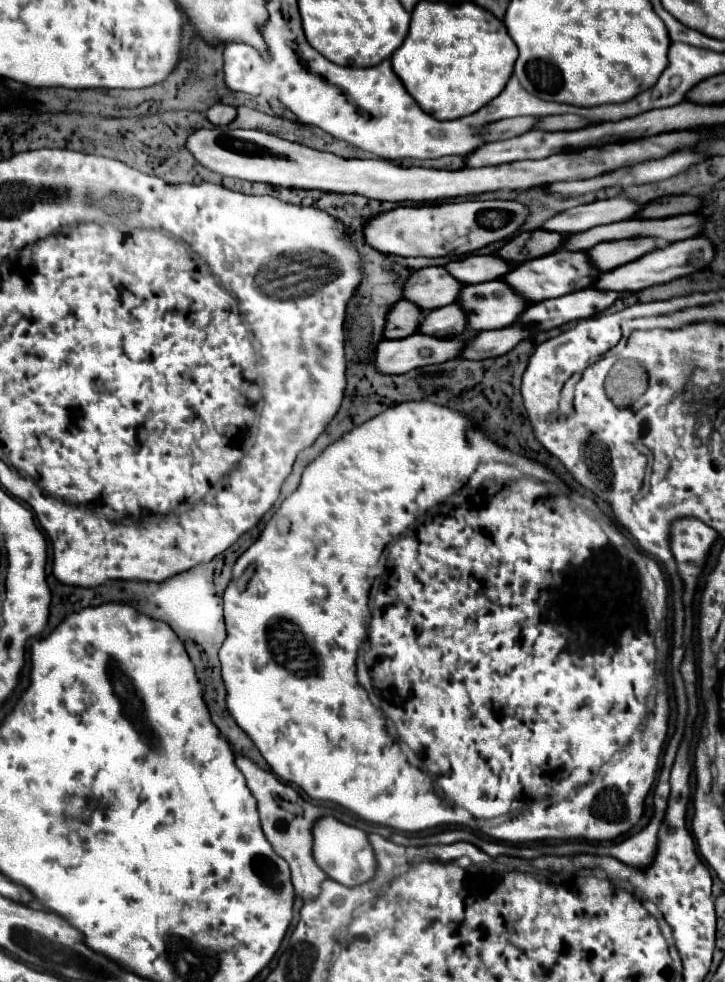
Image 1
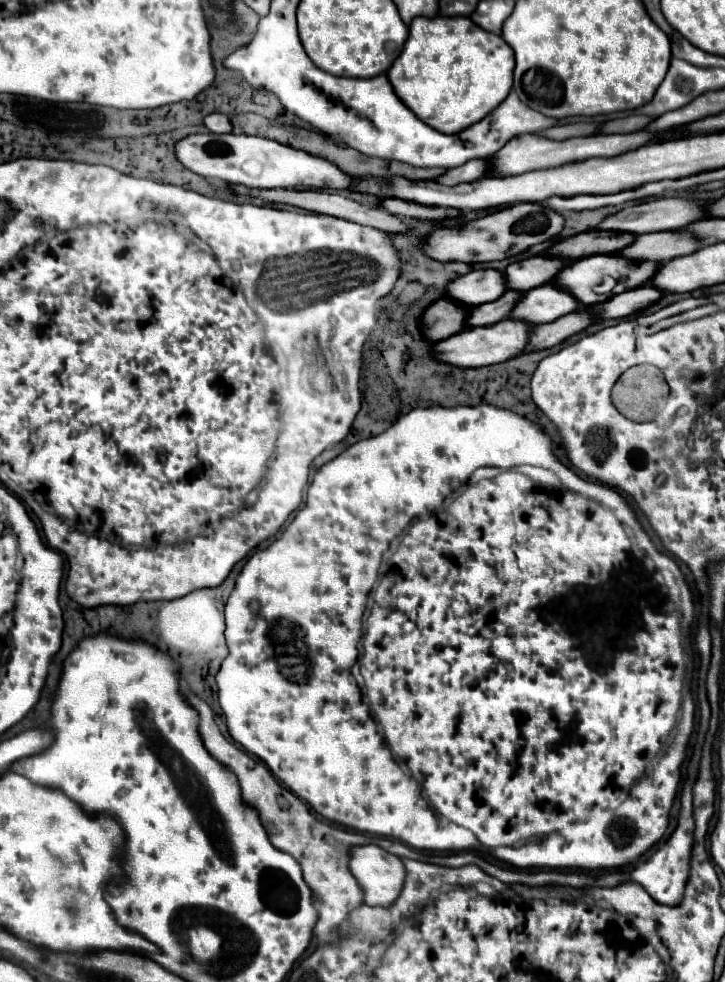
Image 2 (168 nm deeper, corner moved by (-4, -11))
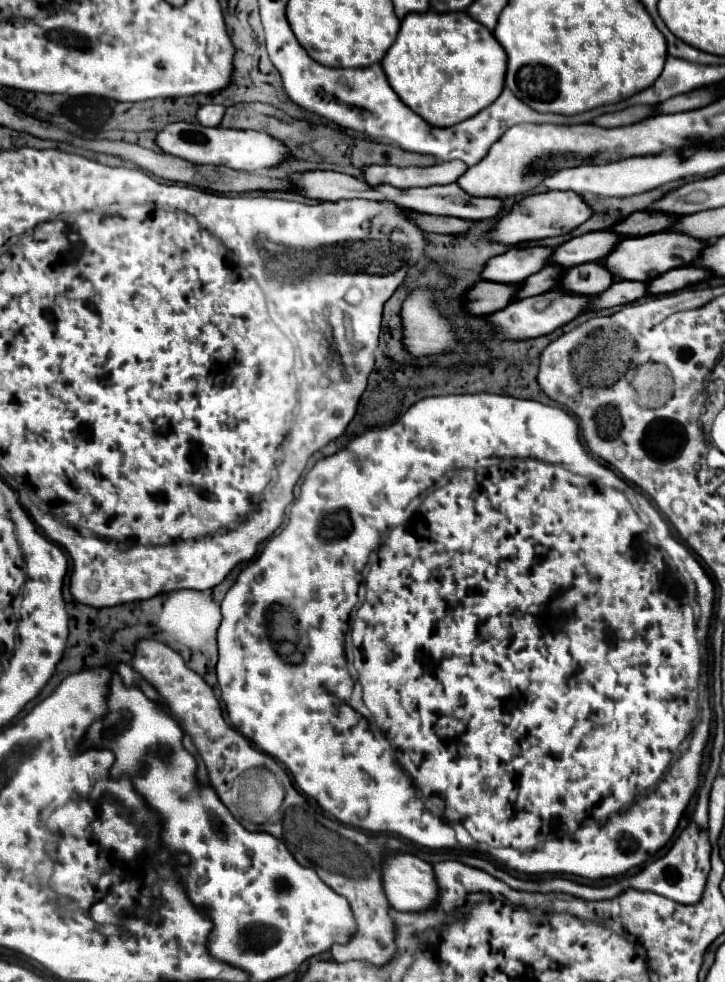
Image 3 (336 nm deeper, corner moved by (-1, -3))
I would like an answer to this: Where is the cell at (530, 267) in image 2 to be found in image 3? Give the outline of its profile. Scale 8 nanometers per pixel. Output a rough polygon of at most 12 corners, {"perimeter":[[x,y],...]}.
{"perimeter":[[589,232],[561,244],[551,264],[601,262],[623,236]]}

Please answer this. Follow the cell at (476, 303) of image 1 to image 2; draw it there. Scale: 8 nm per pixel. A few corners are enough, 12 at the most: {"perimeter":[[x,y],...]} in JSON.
{"perimeter":[[544,284],[524,292],[508,318],[554,322],[576,298]]}

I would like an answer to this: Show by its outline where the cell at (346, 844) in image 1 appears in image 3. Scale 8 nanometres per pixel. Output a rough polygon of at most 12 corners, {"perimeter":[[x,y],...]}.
{"perimeter":[[413,854],[385,866],[385,892],[399,912],[437,904],[433,866]]}

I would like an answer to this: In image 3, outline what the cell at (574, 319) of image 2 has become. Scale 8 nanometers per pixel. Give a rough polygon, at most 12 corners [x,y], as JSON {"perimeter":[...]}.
{"perimeter":[[619,280],[589,310],[649,296],[647,282]]}

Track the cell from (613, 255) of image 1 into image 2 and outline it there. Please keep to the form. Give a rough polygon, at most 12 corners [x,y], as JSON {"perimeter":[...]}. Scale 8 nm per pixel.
{"perimeter":[[680,232],[638,236],[618,256],[666,264],[704,246]]}

